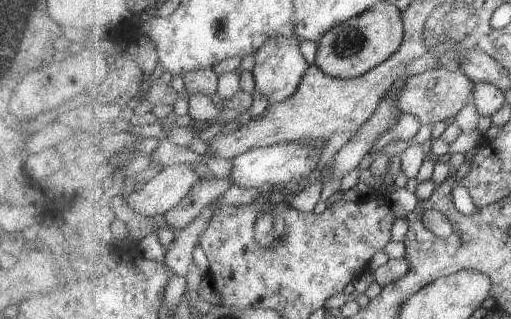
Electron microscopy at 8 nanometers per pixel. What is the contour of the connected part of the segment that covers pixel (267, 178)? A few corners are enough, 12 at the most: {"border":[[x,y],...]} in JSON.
{"border":[[326,140],[253,148],[235,186],[261,190],[316,171]]}

